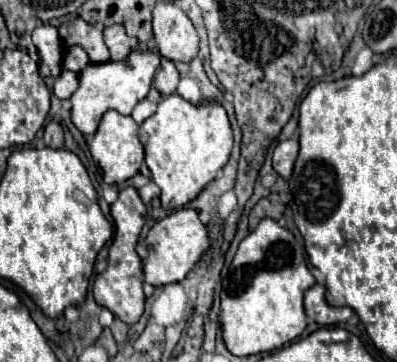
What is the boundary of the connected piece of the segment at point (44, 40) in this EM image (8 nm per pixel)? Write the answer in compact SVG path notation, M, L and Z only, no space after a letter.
M43 24L33 30L33 44L39 50L39 56L51 68L51 76L57 78L61 72L61 62L65 54L65 44L59 36L59 28L51 24Z

